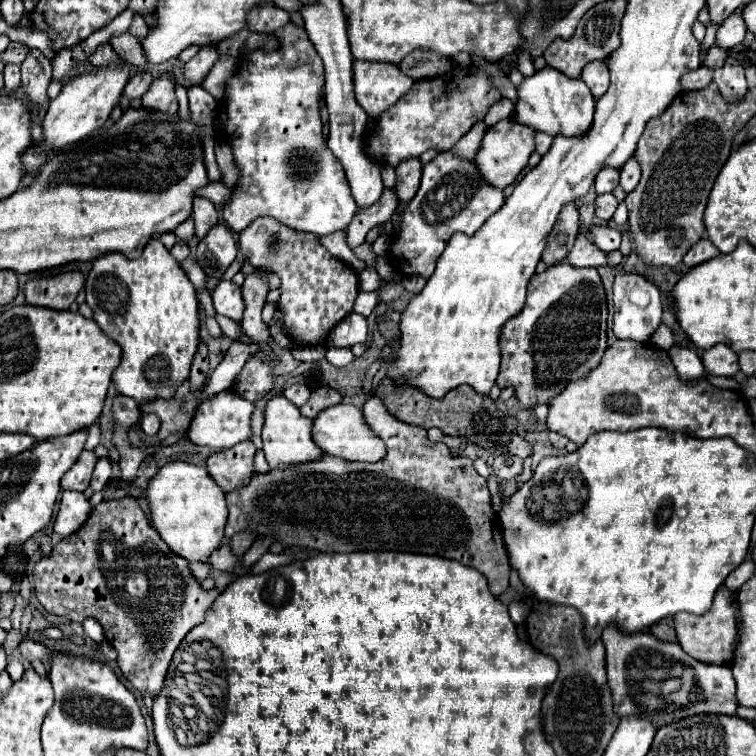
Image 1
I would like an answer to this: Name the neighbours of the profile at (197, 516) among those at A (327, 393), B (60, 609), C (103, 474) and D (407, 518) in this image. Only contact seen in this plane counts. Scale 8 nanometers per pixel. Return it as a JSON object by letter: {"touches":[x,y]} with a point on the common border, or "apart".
{"A":"apart","B":{"touches":[167,544]},"C":"apart","D":{"touches":[227,515]}}

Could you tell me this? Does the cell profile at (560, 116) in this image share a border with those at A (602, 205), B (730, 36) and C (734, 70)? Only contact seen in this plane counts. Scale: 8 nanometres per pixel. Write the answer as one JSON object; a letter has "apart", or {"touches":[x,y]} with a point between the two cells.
{"A":"apart","B":"apart","C":"apart"}

